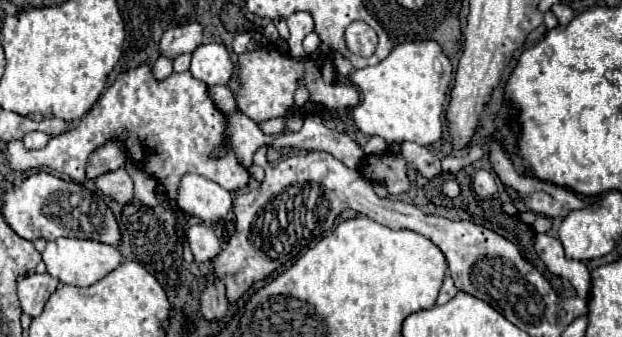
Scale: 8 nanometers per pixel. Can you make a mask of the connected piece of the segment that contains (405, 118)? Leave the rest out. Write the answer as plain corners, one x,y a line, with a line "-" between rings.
402,43
378,65
356,69
348,77
362,93
362,101
352,109
354,123
364,135
382,137
388,151
396,149
404,141
412,141
422,147
432,145
442,137
444,105
452,77
454,69
438,43

